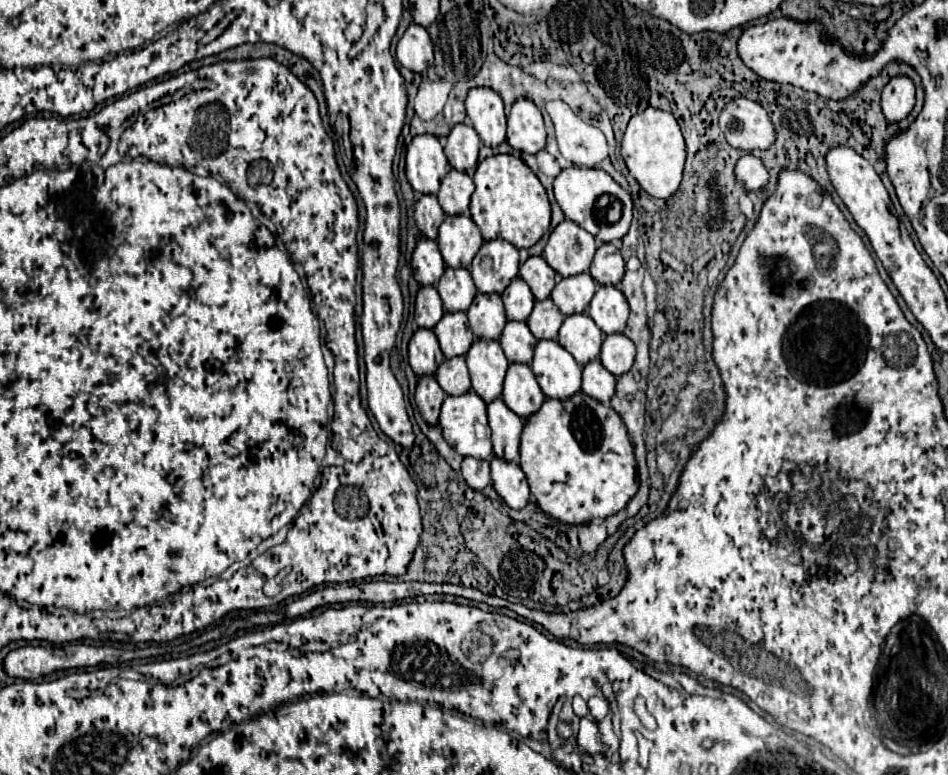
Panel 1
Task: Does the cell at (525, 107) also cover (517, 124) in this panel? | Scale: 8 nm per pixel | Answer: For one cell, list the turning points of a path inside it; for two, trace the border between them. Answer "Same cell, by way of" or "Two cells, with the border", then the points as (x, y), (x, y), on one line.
Same cell, by way of (514, 117)

